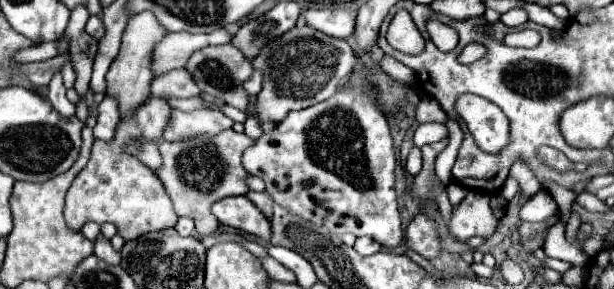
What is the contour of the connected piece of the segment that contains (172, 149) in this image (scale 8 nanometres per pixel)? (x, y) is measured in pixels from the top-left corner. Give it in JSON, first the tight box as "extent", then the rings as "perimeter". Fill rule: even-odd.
{"extent":[155,130,253,236],"perimeter":[[[235,130],[221,132],[215,138],[191,138],[181,142],[161,142],[159,154],[163,158],[163,168],[155,174],[163,182],[169,198],[173,200],[175,212],[179,216],[189,216],[195,220],[195,230],[201,236],[215,234],[219,228],[219,222],[213,218],[209,210],[209,200],[223,198],[223,192],[245,192],[245,178],[247,170],[241,166],[241,154],[245,148],[249,148],[253,140],[249,136],[237,134]]]}

